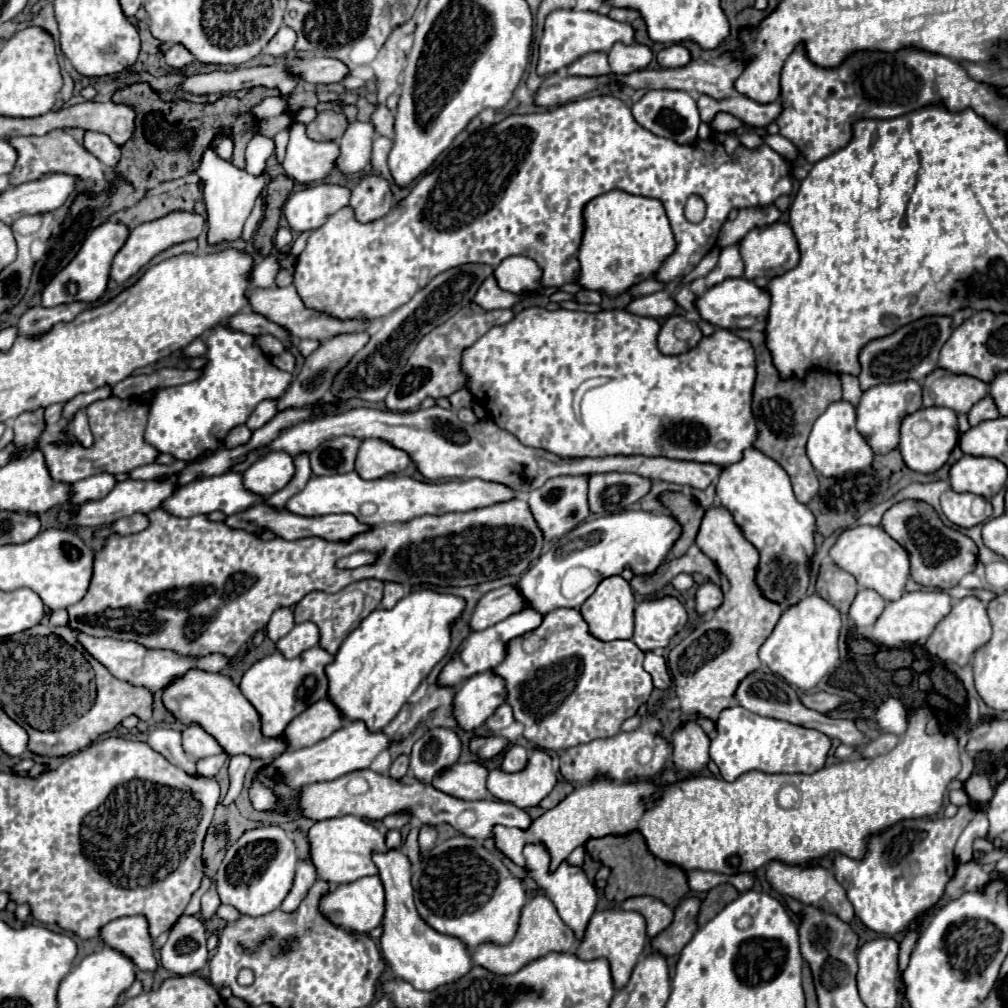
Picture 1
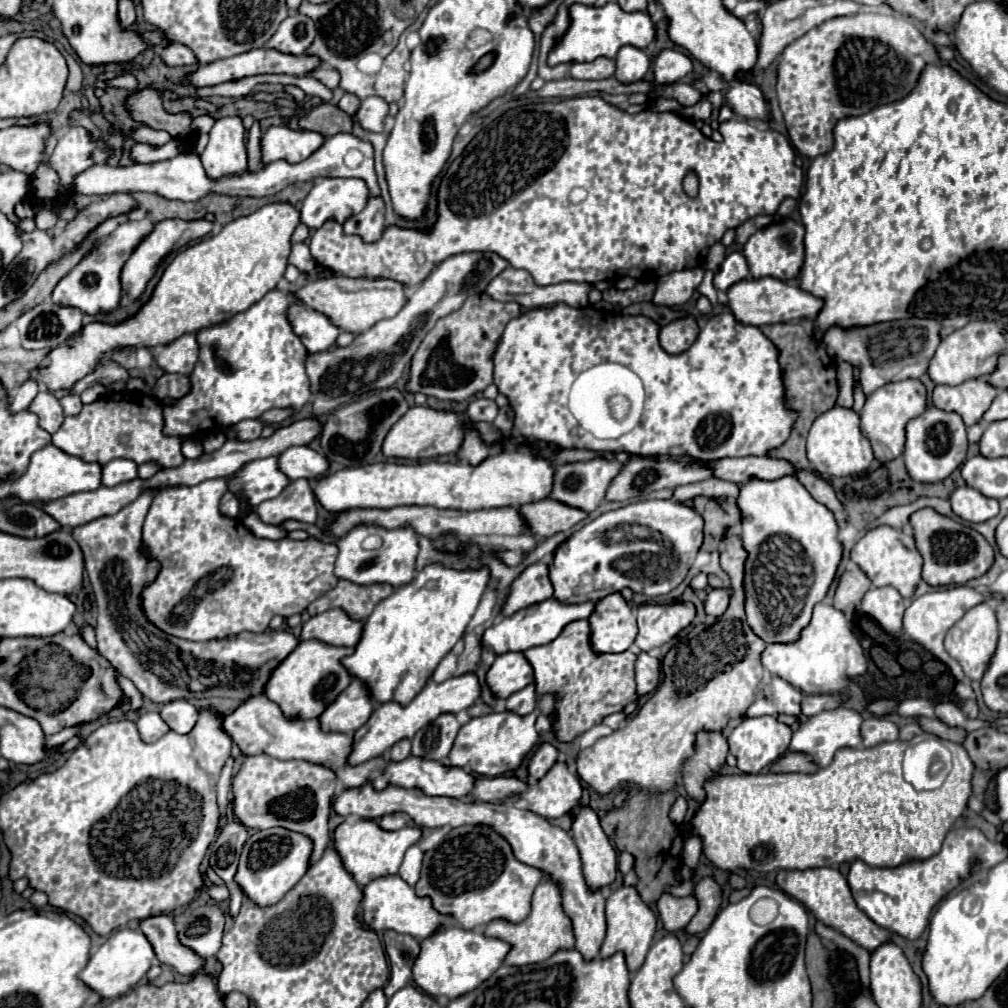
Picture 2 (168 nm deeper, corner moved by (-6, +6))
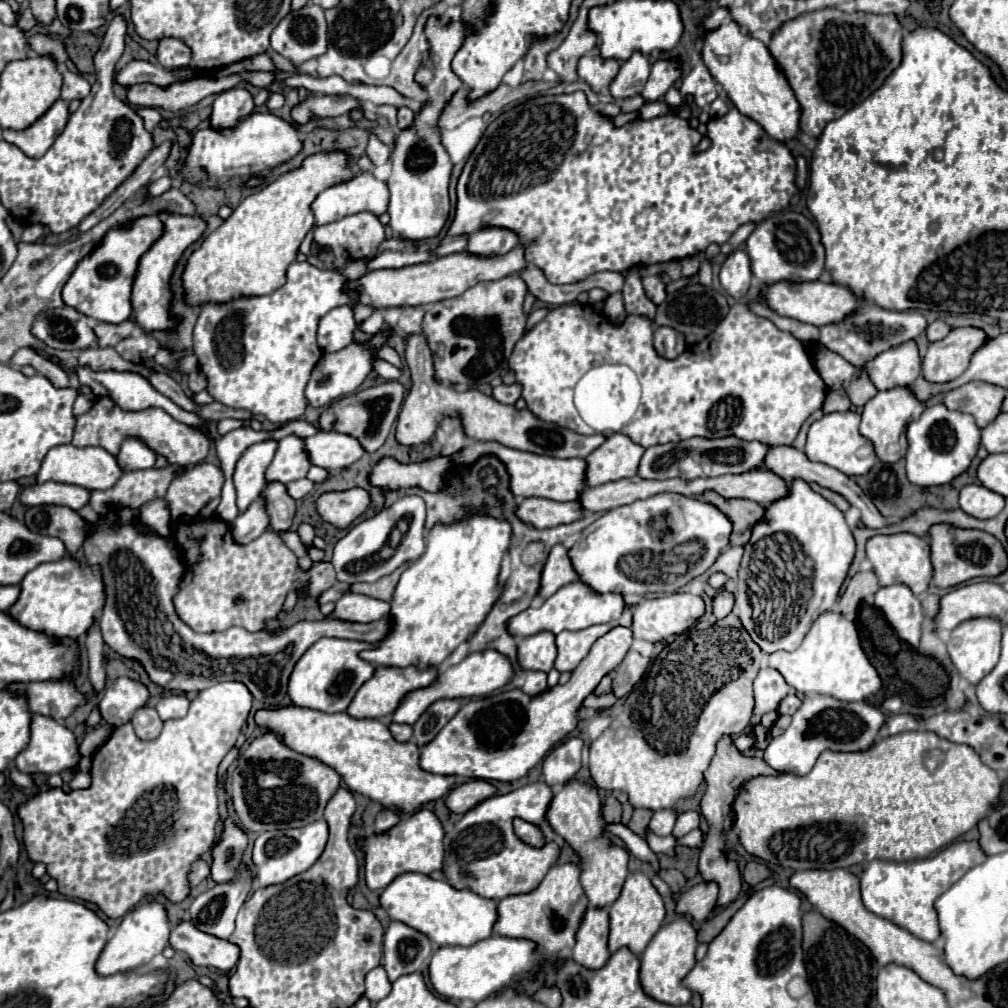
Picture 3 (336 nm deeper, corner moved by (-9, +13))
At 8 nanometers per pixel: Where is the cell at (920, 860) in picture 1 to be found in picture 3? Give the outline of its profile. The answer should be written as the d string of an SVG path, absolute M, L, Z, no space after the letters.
M957 841L943 851L935 853L933 857L921 861L907 861L907 863L893 863L893 861L871 861L869 867L861 875L861 895L863 903L869 911L879 917L893 921L895 925L907 929L915 937L923 941L937 941L939 937L939 923L935 911L935 899L965 873L973 865L985 861L987 855L981 851L977 841Z

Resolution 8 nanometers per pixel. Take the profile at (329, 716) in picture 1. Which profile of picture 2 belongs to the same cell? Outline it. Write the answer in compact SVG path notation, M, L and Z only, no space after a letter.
M354 678L350 686L320 714L320 728L324 732L352 734L360 728L372 712L372 700L364 684Z

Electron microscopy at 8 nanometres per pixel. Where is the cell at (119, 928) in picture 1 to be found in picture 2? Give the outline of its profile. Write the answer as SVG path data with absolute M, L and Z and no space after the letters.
M160 914L144 918L140 922L140 932L152 944L152 950L160 964L172 966L174 970L186 976L196 974L204 966L204 960L200 956L194 956L190 948L182 948L182 944L178 944L178 932L170 916Z

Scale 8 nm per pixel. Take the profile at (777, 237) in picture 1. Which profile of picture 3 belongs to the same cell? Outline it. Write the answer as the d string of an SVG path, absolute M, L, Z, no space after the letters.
M781 211L761 221L747 239L747 253L751 257L753 275L765 285L779 281L817 281L825 269L825 251L817 225L795 211Z

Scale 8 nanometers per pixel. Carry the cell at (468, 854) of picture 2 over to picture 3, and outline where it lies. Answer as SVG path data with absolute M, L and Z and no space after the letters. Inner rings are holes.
M529 783L507 795L491 797L471 811L467 811L461 821L445 835L445 875L449 883L457 889L469 887L481 897L503 899L509 893L527 893L535 889L549 867L557 861L561 853L563 839L547 823L547 809L553 799L553 789L547 783ZM519 817L541 829L545 843L541 847L531 847L523 843L513 831L513 819Z

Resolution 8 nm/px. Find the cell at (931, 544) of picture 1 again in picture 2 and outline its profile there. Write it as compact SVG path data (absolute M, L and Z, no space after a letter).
M934 508L916 510L910 516L910 526L912 526L912 532L914 532L916 546L922 554L922 558L924 558L922 578L930 586L964 584L972 578L982 576L992 566L994 550L984 540L984 536L978 534L976 530L952 520L952 518L946 518L946 516L938 514Z

